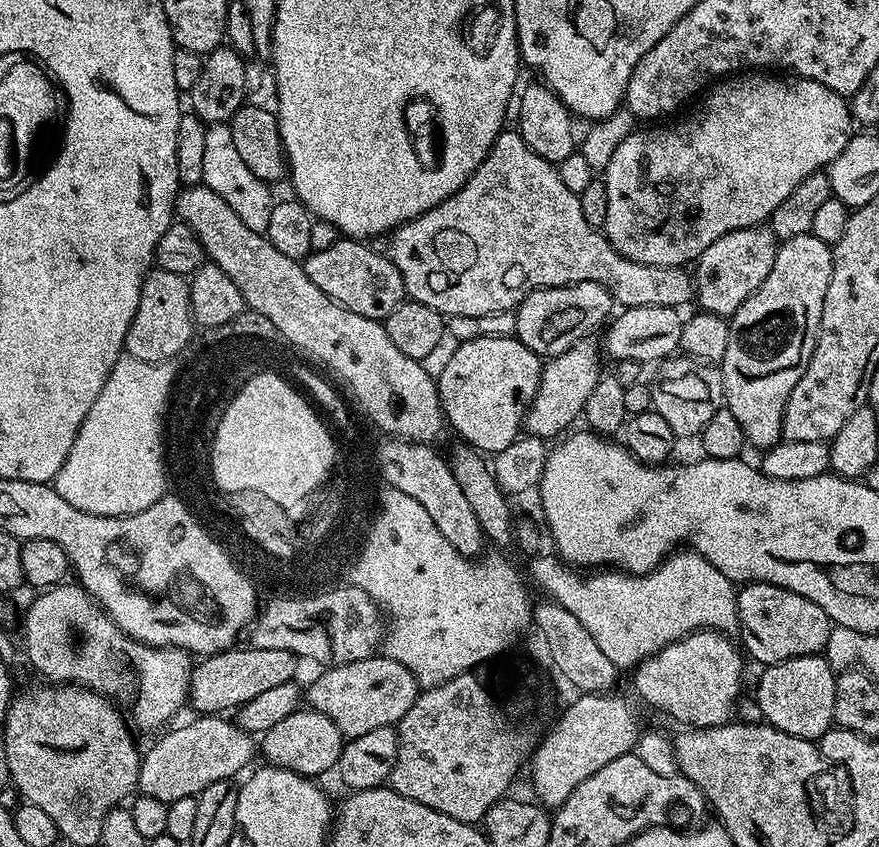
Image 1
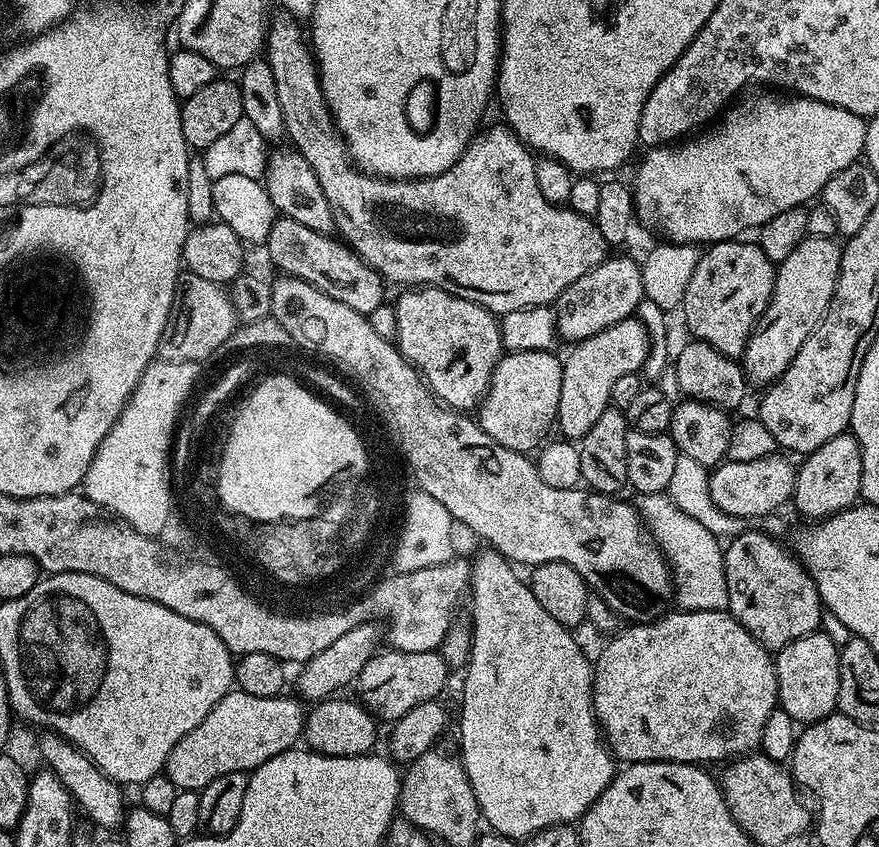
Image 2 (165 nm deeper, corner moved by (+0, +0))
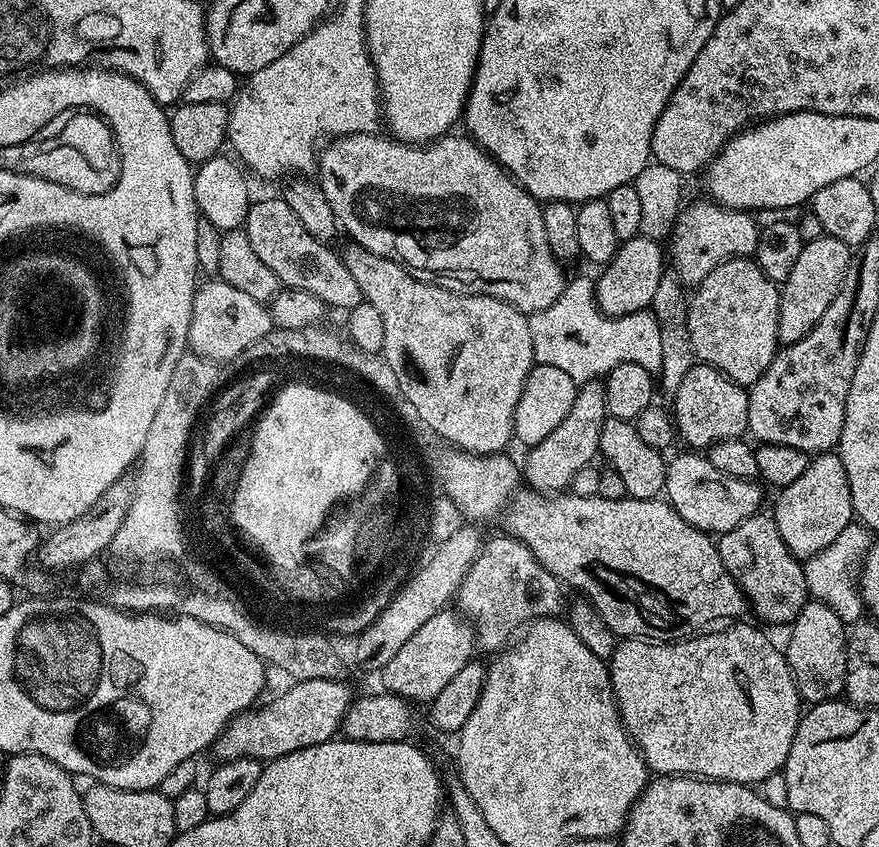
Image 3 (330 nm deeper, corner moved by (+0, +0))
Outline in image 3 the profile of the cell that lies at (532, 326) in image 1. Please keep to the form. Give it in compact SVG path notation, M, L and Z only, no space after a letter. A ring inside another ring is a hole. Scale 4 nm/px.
M643 235L635 236L621 243L620 247L616 249L616 257L601 271L604 273L595 277L596 298L601 311L607 316L620 316L642 311L651 305L654 294L657 293L658 282L661 281L666 269L666 252L665 249L663 252L660 247L662 247L661 241L652 240Z

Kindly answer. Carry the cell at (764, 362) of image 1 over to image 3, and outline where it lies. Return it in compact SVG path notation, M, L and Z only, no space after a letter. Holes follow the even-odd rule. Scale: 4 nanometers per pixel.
M823 235L805 243L802 254L798 254L798 262L794 262L794 270L790 270L780 288L778 334L781 345L787 346L806 338L806 334L810 334L810 330L818 326L818 318L822 318L822 314L826 314L826 309L830 307L830 302L834 302L853 262L853 249L846 242L838 242L838 238L833 236Z

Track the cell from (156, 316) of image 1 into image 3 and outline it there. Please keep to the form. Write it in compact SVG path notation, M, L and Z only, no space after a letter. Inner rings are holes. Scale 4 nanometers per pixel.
M208 278L194 294L188 348L191 355L201 356L204 360L232 360L235 356L243 357L248 347L264 338L273 328L271 311L263 303L238 290L238 286L230 286L225 280Z

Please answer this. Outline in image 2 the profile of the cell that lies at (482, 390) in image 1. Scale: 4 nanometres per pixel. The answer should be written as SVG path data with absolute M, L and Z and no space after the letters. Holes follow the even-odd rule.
M526 350L525 352L508 352L501 355L496 363L494 374L488 383L488 393L478 405L478 423L494 442L506 446L515 452L531 453L539 449L549 439L548 431L553 431L558 414L558 398L562 394L562 370L564 369L561 357L555 356L555 351Z

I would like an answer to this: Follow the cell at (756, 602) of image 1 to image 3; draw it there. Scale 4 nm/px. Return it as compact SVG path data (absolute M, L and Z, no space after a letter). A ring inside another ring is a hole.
M764 510L757 512L755 516L746 518L746 522L734 526L734 530L723 533L718 547L726 570L730 570L744 591L744 597L748 599L751 611L756 611L757 618L768 624L791 625L810 597L803 563L790 551L786 542L782 542L775 518Z

